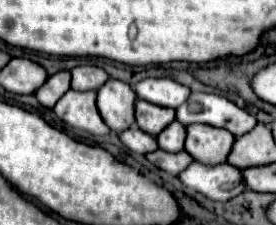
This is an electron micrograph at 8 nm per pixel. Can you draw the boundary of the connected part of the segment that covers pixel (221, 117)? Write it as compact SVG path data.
M193 92L187 104L181 104L177 108L177 120L185 126L199 122L225 128L235 138L251 132L251 128L257 124L257 120L247 110L239 108L223 96L205 92Z

